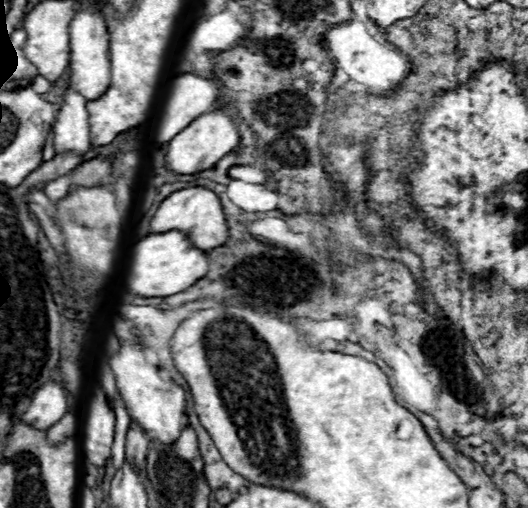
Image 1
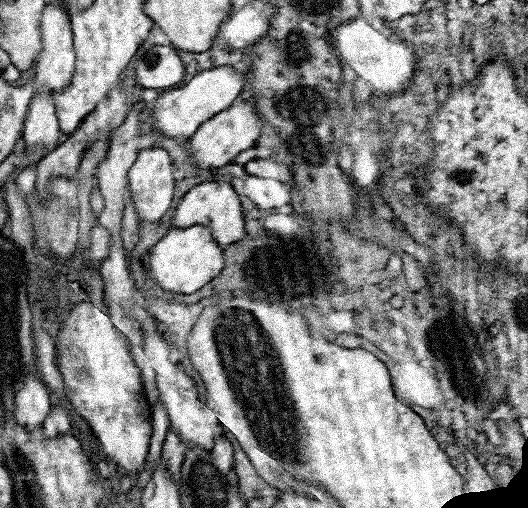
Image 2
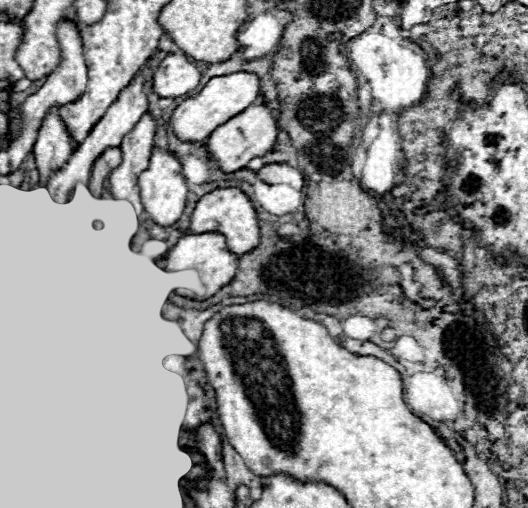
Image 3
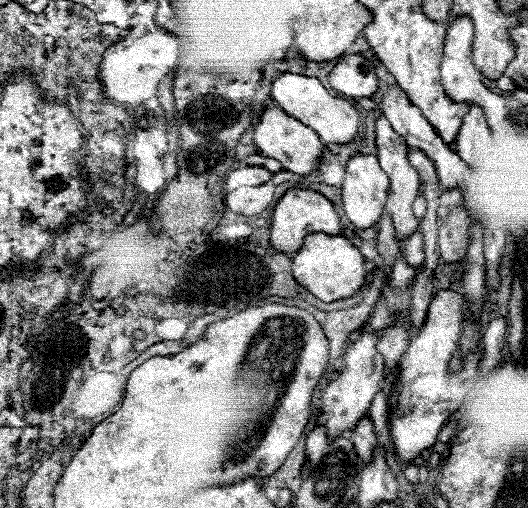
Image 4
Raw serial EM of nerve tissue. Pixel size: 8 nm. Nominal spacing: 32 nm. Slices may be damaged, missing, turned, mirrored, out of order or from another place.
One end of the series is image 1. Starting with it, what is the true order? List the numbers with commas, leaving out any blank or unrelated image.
1, 2, 4, 3

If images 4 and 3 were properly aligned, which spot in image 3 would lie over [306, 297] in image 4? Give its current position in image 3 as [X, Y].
[221, 297]

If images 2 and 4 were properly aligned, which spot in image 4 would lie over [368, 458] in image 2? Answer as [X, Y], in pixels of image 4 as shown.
[148, 467]

